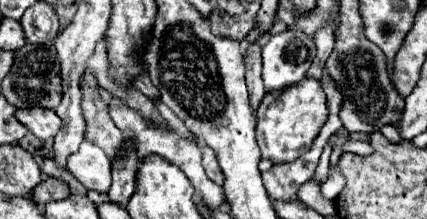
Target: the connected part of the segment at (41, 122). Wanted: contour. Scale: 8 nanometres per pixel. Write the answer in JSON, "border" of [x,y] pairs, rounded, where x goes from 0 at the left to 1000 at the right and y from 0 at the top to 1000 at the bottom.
{"border":[[[47,493],[37,539],[94,639],[122,639],[145,575],[145,548],[117,493]]]}

